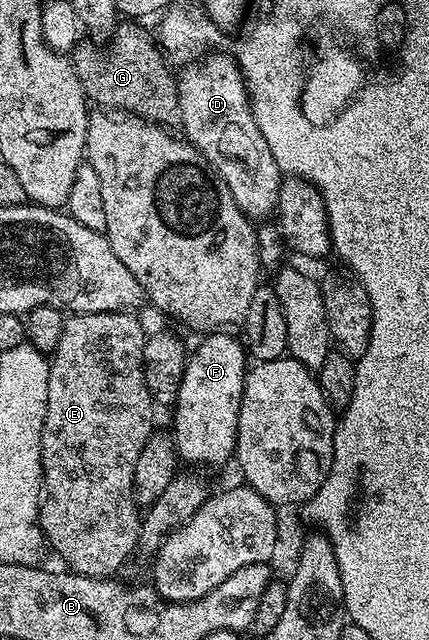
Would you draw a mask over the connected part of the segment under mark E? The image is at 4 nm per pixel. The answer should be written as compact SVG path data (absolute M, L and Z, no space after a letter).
M116 310L115 312L91 312L90 314L75 314L66 317L63 332L59 336L59 344L53 349L49 364L47 412L43 420L43 436L41 437L41 512L39 515L41 533L45 535L48 549L52 553L54 550L66 562L64 565L72 573L82 574L88 578L113 578L116 575L116 570L129 557L134 557L143 517L137 500L133 497L133 481L135 480L135 463L139 461L139 452L143 452L143 444L147 444L147 440L155 433L155 426L153 426L155 401L149 394L142 366L147 330L141 327L137 316L133 312Z

